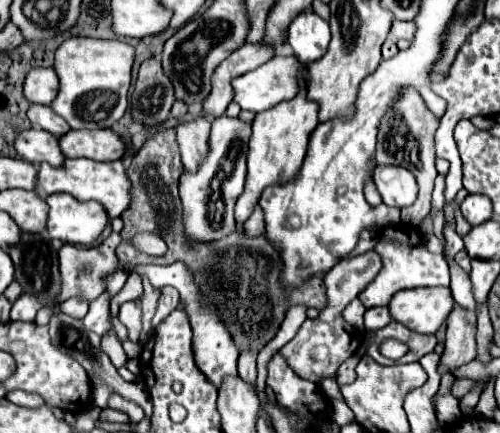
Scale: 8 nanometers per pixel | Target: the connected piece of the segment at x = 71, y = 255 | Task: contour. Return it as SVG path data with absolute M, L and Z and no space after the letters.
M111 233L97 247L81 247L81 245L69 245L69 243L63 245L59 249L59 269L61 269L61 277L63 277L63 291L61 291L59 299L65 301L65 299L71 299L71 297L85 297L89 303L93 299L97 299L103 293L103 287L105 287L101 277L117 269L115 249L117 249L119 241L121 241L119 233Z

